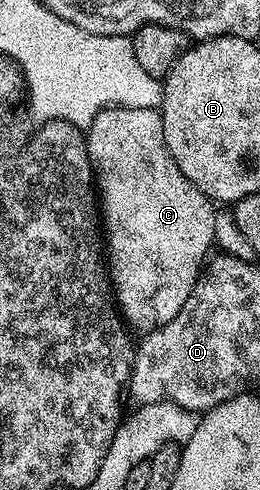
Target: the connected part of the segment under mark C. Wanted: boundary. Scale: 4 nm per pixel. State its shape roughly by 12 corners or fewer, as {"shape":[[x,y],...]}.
{"shape":[[159,109],[85,137],[123,321],[180,314],[215,205],[180,174]]}

